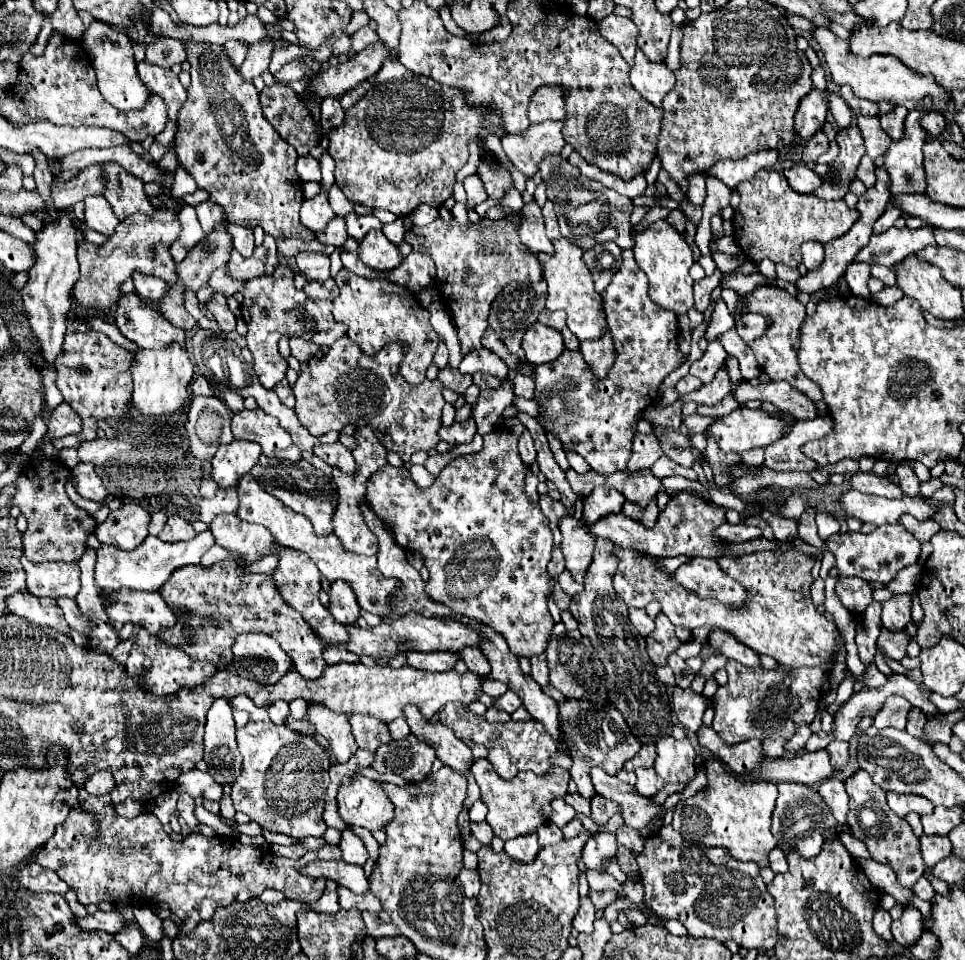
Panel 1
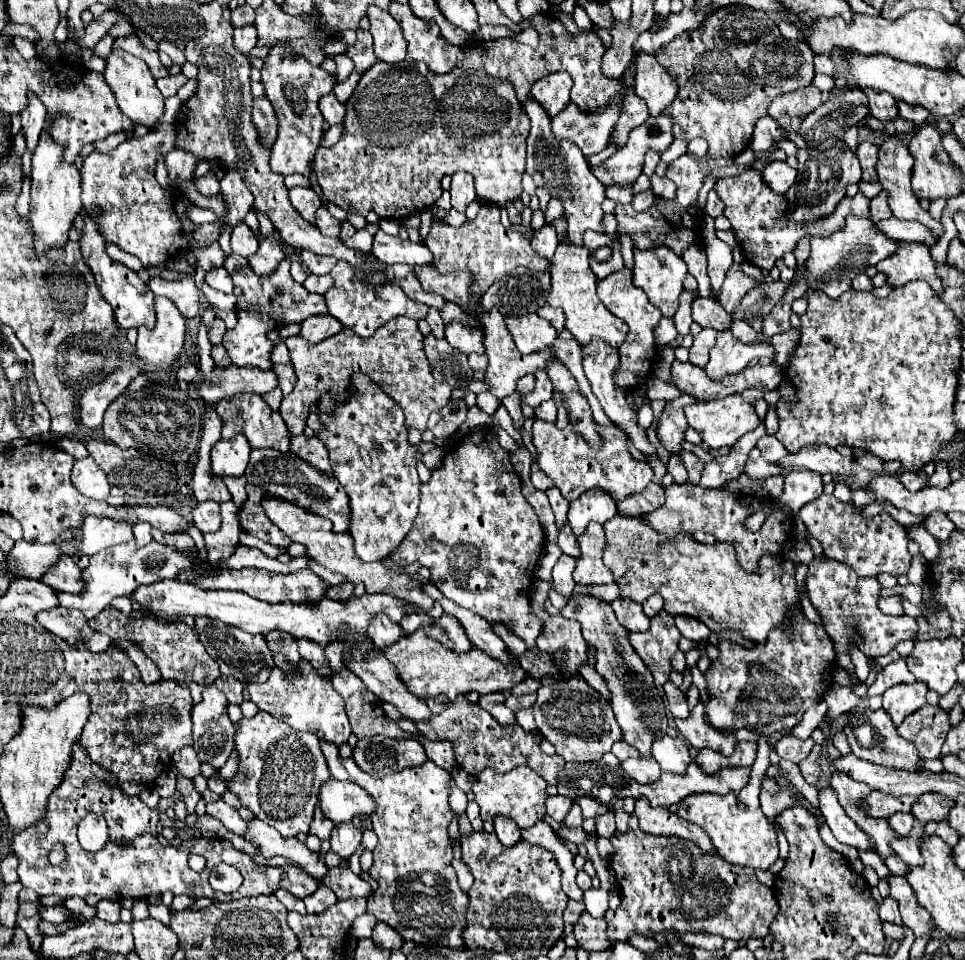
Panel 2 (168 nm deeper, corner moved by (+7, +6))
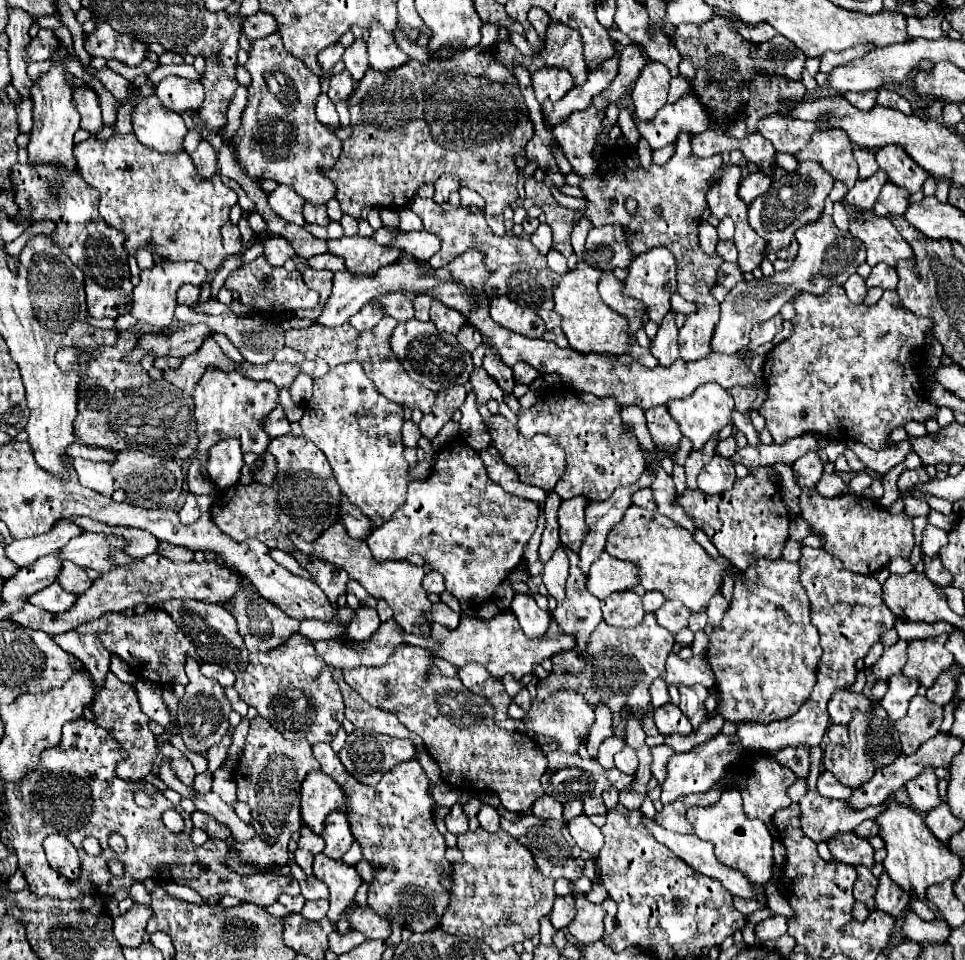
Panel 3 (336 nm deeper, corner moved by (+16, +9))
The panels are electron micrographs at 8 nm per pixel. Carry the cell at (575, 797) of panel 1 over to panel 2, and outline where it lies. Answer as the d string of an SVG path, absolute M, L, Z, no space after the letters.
M579 797L577 801L579 801L581 809L583 809L583 817L585 819L589 819L589 817L595 819L595 817L599 817L599 815L603 815L603 813L609 811L609 807L605 803L599 803L599 801L591 799L591 797Z

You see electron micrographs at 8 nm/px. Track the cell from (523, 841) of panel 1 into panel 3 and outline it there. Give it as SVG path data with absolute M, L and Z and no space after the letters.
M482 804L480 812L478 812L478 820L480 820L480 826L488 832L500 830L500 814L496 808L492 808L488 804Z

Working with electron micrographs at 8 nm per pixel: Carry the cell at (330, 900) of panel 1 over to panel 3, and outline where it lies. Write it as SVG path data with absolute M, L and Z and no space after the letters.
M306 900L304 908L302 908L302 916L308 920L320 920L324 918L328 912L328 900Z

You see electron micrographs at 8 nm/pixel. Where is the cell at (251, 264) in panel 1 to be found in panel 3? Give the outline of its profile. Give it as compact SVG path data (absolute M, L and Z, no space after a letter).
M262 236L260 244L264 246L264 258L268 258L268 264L272 266L284 266L286 260L296 258L294 248L282 238L282 236Z

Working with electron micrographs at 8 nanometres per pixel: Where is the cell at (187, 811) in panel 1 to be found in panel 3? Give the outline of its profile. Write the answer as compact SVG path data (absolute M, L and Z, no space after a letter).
M178 758L178 760L172 760L172 762L170 762L170 766L172 766L172 772L176 774L176 778L178 778L182 784L192 786L196 772L194 772L192 762L190 762L188 758Z

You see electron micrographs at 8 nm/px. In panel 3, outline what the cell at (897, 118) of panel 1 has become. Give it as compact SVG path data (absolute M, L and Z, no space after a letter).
M878 90L848 92L848 94L844 94L844 98L848 98L848 102L852 102L852 106L856 106L860 110L872 110L872 106L876 106L876 94L878 94Z

